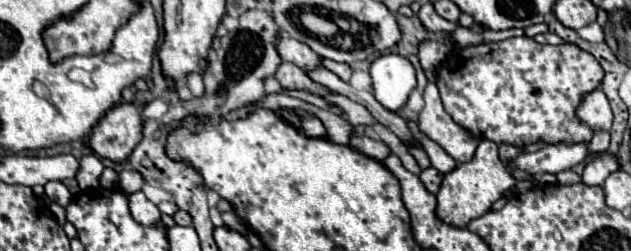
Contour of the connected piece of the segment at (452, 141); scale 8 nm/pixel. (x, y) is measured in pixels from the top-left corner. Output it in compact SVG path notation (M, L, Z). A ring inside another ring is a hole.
M428 82L424 90L424 108L418 118L420 130L440 144L458 164L470 162L474 158L478 138L474 138L468 130L458 126L450 114L444 110L438 88L434 82Z

